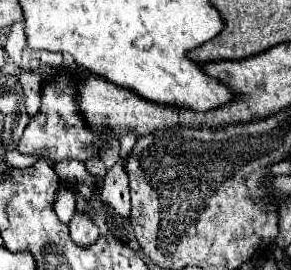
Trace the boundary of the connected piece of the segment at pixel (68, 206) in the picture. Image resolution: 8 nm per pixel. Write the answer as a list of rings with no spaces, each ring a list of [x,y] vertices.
[[[60,185],[58,187],[54,211],[60,217],[60,221],[64,221],[64,223],[70,221],[70,217],[76,211],[76,189],[74,187],[68,187],[68,185]]]

